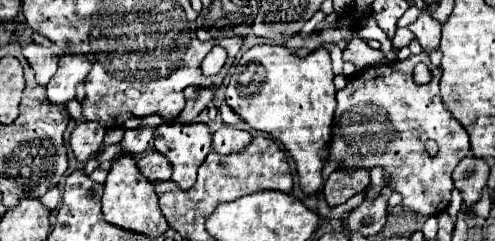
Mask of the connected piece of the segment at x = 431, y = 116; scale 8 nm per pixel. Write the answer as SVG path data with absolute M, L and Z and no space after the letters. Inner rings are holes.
M425 51L411 55L407 61L375 65L353 75L347 87L336 92L337 117L327 161L339 161L341 169L357 169L357 165L373 169L379 165L383 167L387 187L401 193L407 209L425 217L443 213L451 201L451 173L457 163L469 155L469 135L443 105L439 81L441 69L431 63ZM419 61L423 61L433 73L433 79L427 85L417 85L413 81L413 69ZM427 139L437 141L437 157L427 155Z

